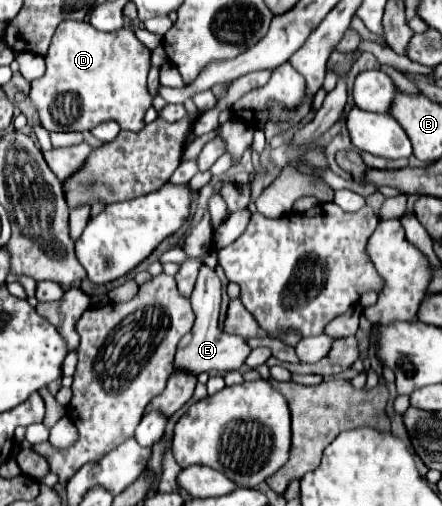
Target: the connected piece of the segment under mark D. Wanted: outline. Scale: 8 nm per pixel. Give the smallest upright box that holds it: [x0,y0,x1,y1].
[31,21,153,131]

